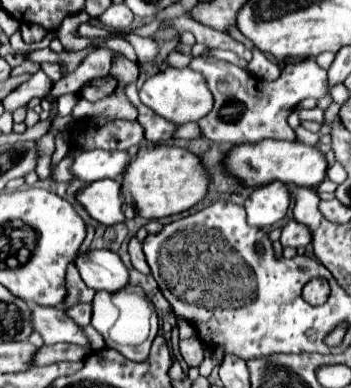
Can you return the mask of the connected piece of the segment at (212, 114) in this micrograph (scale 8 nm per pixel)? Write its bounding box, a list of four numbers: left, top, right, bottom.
[189,59,329,143]

